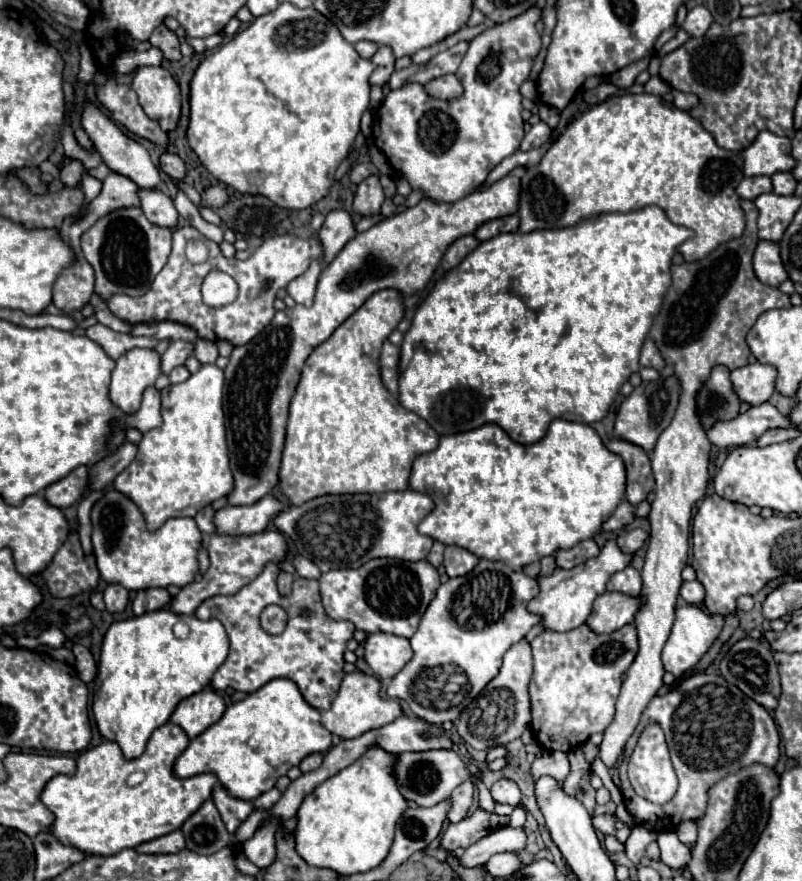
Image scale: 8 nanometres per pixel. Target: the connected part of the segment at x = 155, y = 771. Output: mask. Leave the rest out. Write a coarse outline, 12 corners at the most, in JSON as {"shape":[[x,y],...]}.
{"shape":[[166,723],[126,761],[104,741],[52,777],[52,835],[110,857],[182,827],[218,781],[176,779]]}

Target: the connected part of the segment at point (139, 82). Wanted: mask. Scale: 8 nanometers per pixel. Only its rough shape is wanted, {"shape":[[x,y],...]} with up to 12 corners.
{"shape":[[136,67],[130,85],[144,113],[170,131],[180,89],[164,67]]}

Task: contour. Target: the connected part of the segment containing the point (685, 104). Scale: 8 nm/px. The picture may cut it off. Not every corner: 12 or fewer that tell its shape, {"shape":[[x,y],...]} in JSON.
{"shape":[[675,89],[674,105],[678,109],[690,109],[698,103],[694,95]]}

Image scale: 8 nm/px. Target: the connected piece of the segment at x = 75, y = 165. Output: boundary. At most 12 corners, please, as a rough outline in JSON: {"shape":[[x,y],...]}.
{"shape":[[73,160],[61,170],[65,187],[79,187],[83,170],[80,161]]}

